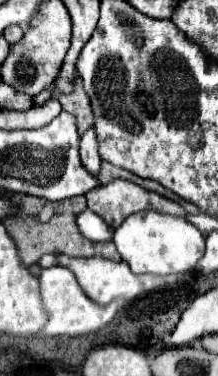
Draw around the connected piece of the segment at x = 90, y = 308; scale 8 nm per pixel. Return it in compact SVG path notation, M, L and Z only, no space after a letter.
M46 268L38 276L40 280L40 296L44 310L48 314L48 320L42 328L42 336L84 336L94 334L106 324L110 324L118 312L114 304L108 304L102 308L100 304L94 304L78 286L74 280L74 274L70 274L66 268Z

